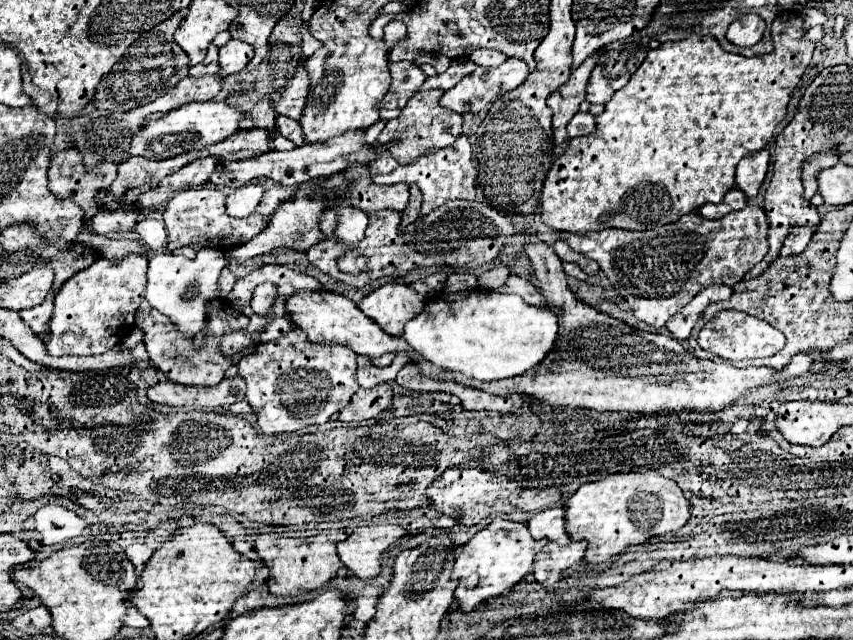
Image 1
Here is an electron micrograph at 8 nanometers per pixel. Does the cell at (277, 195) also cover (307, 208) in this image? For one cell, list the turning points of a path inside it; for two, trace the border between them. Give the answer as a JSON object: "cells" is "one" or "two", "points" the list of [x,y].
{"cells":"two","points":[[247,241],[259,236],[268,227],[275,211],[283,203],[295,197],[301,185]]}

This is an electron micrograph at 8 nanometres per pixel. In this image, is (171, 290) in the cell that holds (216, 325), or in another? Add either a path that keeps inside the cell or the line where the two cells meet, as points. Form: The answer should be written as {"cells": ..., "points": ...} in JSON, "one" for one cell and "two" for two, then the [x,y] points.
{"cells":"two","points":[[201,333],[206,323],[207,305],[211,301],[214,301],[215,299],[221,297]]}

